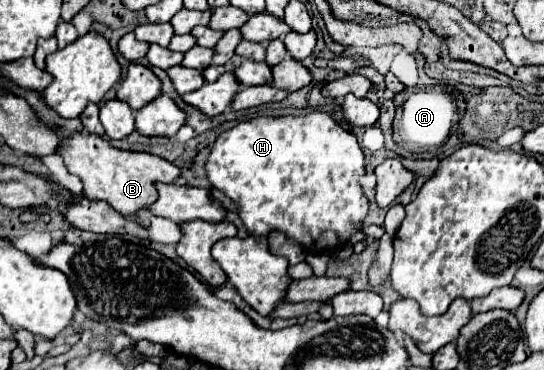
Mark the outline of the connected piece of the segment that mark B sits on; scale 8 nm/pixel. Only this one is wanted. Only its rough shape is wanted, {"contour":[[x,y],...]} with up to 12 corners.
{"contour":[[76,132],[58,152],[90,200],[136,216],[178,166]]}

